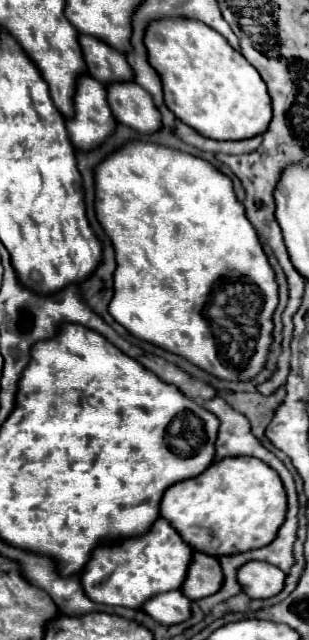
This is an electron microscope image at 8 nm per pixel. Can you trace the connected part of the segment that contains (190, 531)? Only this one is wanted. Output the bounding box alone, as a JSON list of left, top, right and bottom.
[161,457,287,557]

